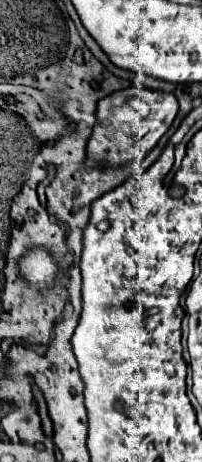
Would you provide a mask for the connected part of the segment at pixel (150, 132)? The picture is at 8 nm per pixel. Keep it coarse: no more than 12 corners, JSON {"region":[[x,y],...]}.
{"region":[[172,93],[98,101],[88,165],[142,161],[178,113]]}

